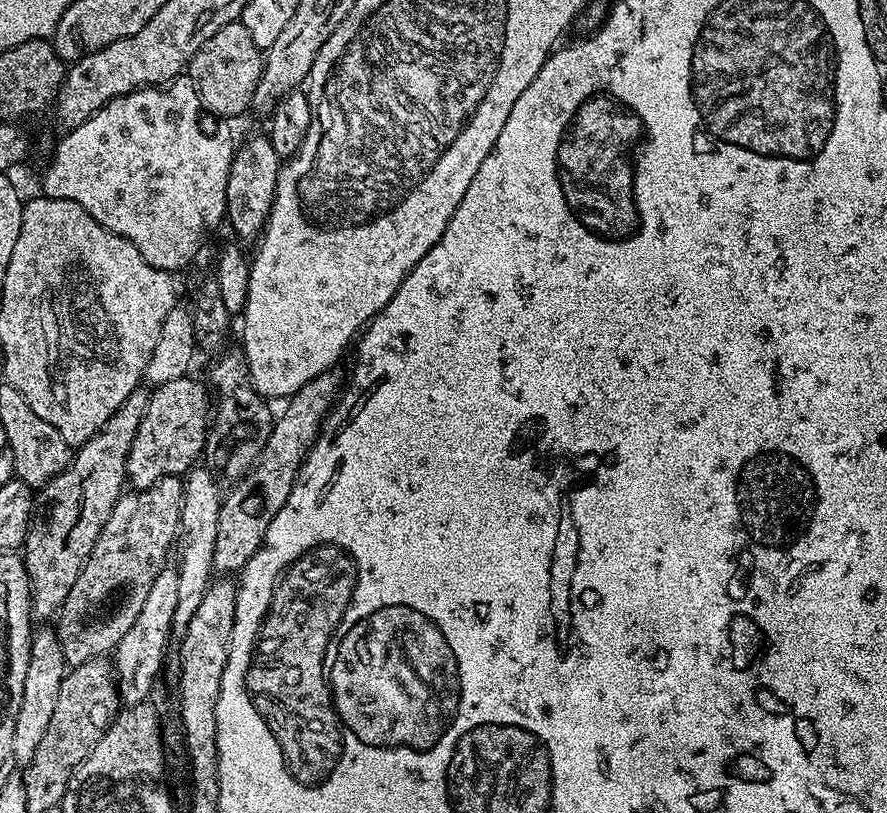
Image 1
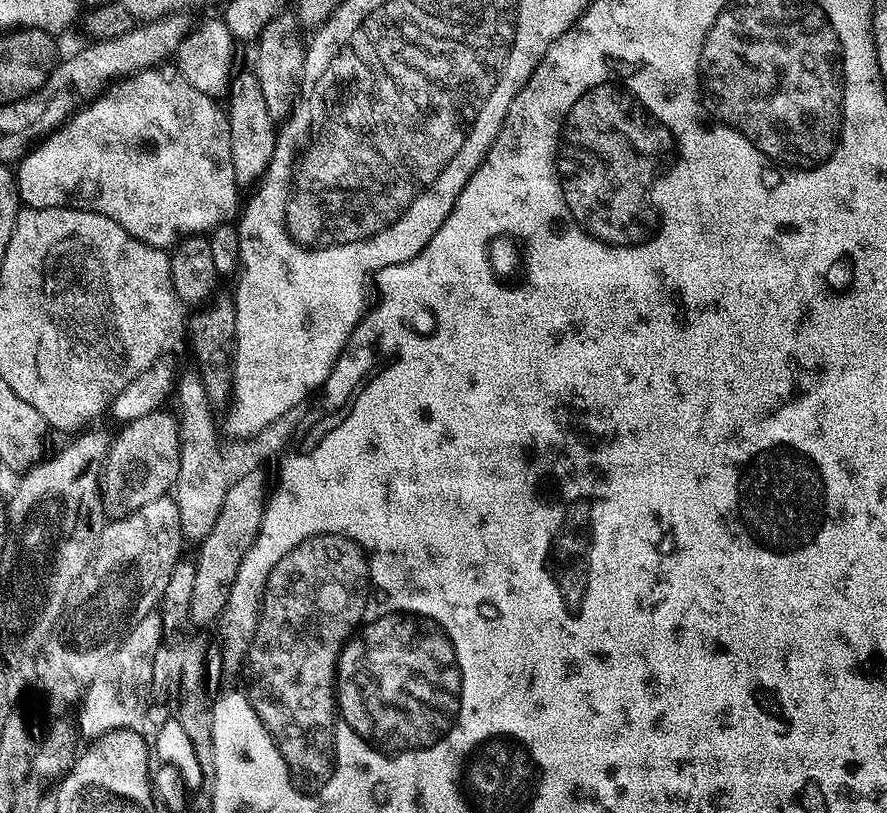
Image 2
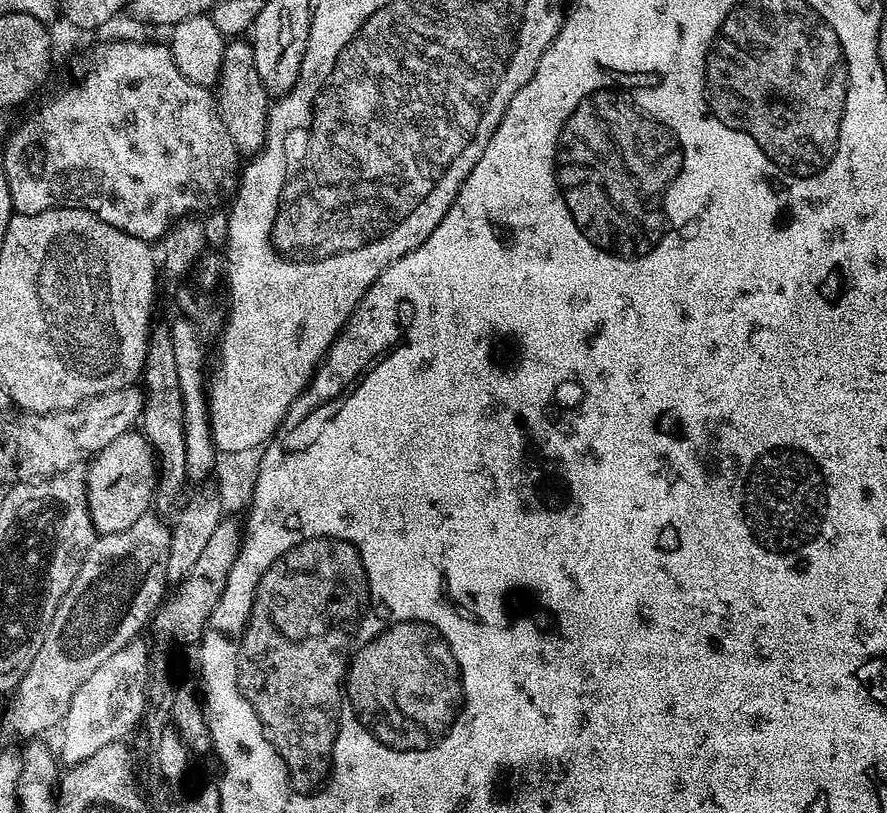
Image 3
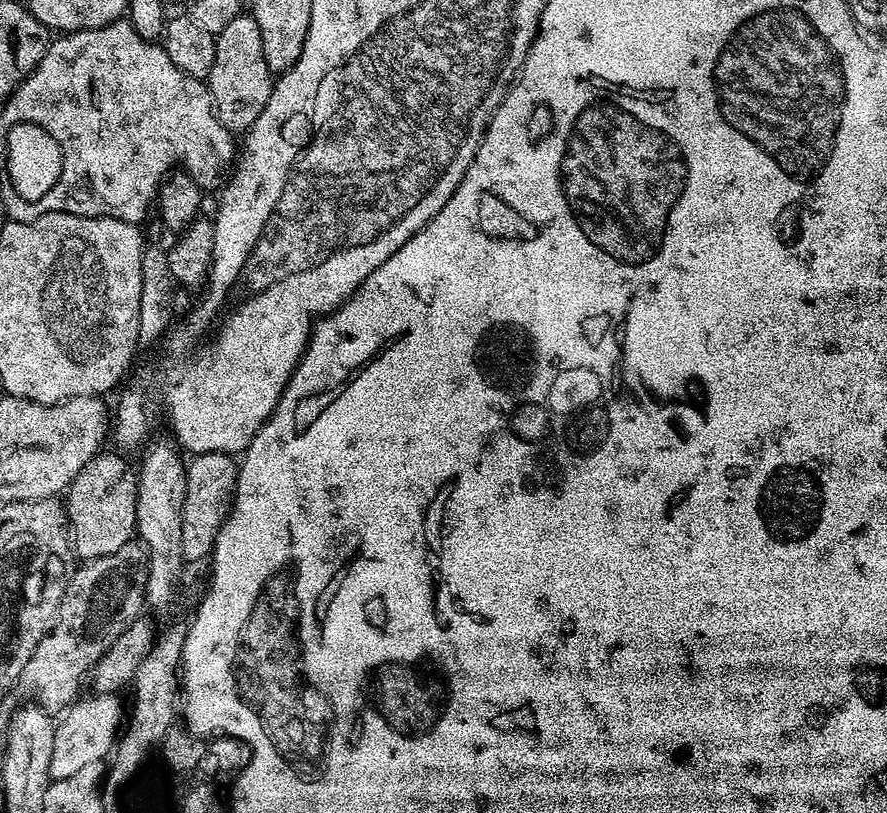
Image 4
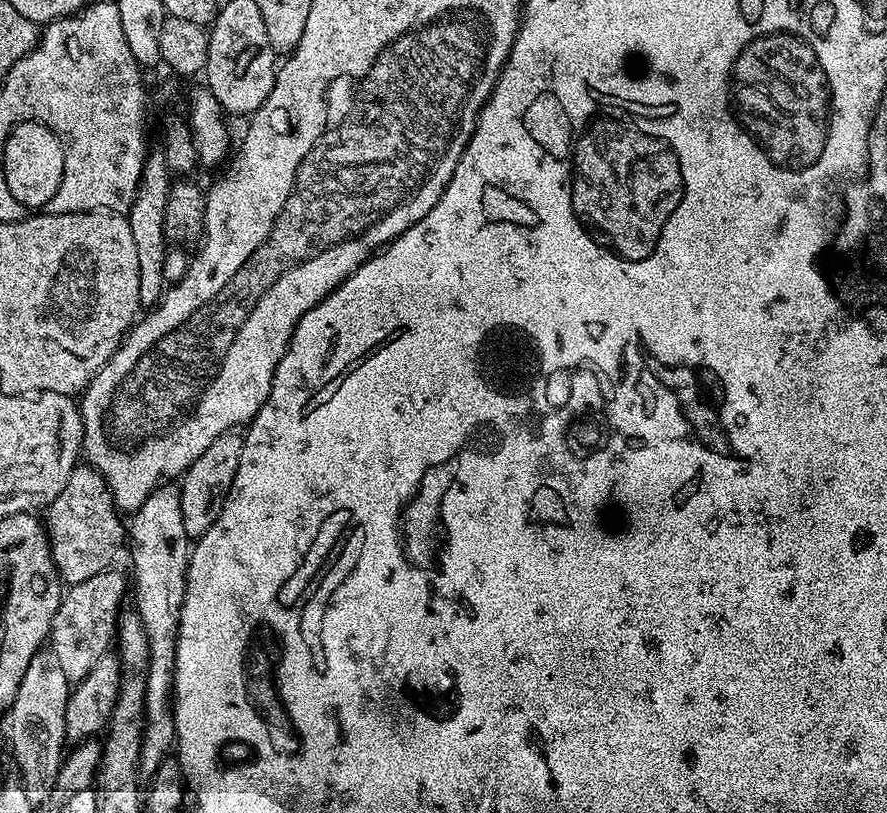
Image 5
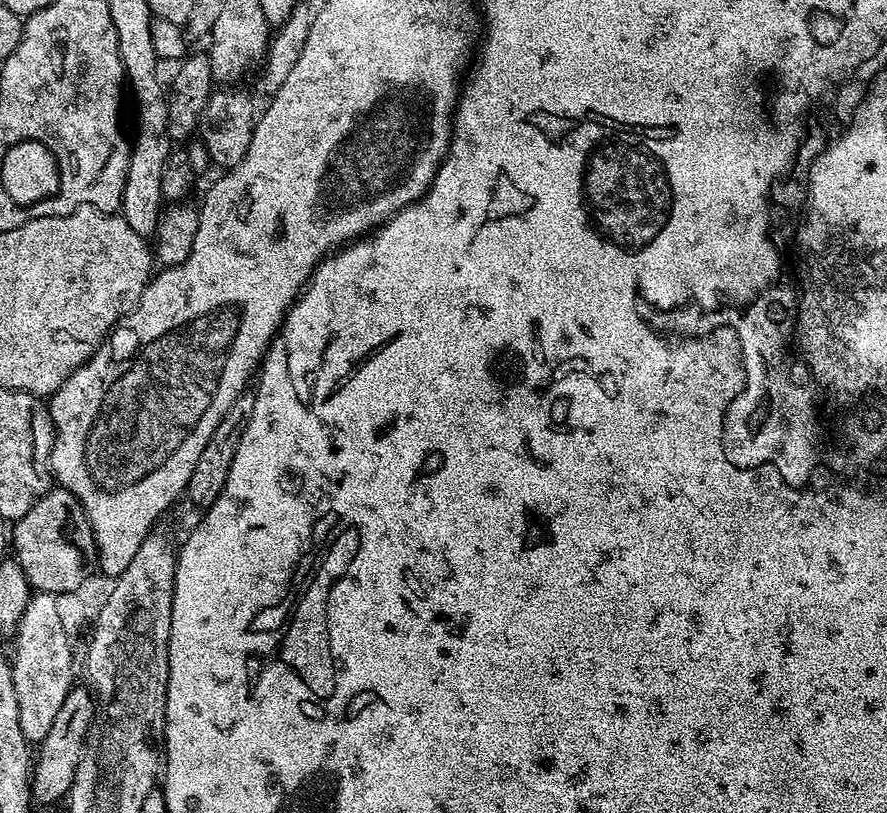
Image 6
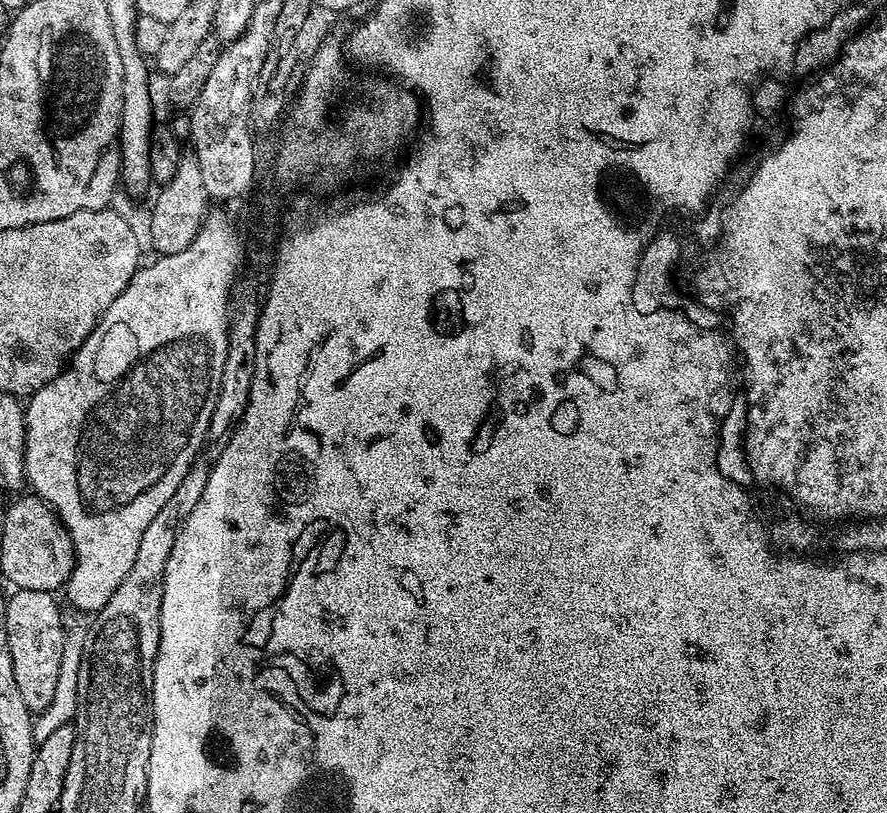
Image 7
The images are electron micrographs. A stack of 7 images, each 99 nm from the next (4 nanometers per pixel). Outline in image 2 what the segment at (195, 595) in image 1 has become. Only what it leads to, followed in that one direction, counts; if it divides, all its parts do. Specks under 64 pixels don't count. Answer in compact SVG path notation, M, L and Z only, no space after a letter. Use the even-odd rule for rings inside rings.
M197 373L179 377L176 387L177 424L179 426L179 470L178 478L172 491L173 499L178 506L179 528L187 541L199 542L206 534L212 532L214 522L225 502L228 493L230 476L226 474L224 458L218 442L214 424L212 405L209 402L205 387L202 386Z

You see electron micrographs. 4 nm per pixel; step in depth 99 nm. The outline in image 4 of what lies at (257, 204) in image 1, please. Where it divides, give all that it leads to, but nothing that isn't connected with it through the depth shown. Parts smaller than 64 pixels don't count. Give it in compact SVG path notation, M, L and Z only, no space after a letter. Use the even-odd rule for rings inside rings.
M241 14L215 38L214 66L210 66L210 74L206 77L208 93L216 106L216 117L227 126L229 132L244 134L254 122L258 122L258 114L266 110L274 83L274 74L262 48L262 30L258 30L258 22L252 15Z

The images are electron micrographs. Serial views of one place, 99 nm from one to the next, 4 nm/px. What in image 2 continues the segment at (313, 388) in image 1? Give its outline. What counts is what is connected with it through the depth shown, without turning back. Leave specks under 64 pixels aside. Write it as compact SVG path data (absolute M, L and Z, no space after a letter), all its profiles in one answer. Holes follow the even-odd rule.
M248 472L231 481L225 502L214 522L212 532L199 541L200 553L194 557L194 602L192 603L192 620L198 626L212 625L224 614L224 607L230 598L230 590L234 586L234 578L238 578L238 570L242 566L242 558L250 550L250 546L258 538L264 505L270 495L264 489L264 476L260 472Z

